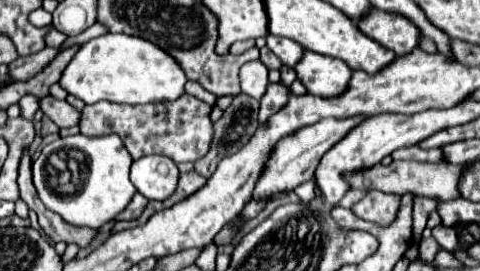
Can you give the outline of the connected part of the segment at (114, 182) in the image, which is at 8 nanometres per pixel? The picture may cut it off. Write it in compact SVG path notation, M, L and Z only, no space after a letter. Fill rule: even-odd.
M82 133L74 135L74 137L60 137L58 141L46 145L42 149L42 153L38 155L38 159L32 163L32 179L34 179L34 187L38 191L38 197L42 199L42 203L58 213L66 223L74 225L74 227L90 227L90 229L100 229L104 223L112 221L120 211L124 211L124 207L130 203L132 195L136 193L136 187L132 185L128 171L132 165L132 157L126 151L122 139L118 135L104 135L104 137L94 137L88 139ZM58 149L78 149L82 151L82 155L86 157L86 181L82 183L82 189L78 191L78 195L72 197L60 197L54 195L48 189L48 173L46 173L46 161L50 157L50 153L58 151Z

